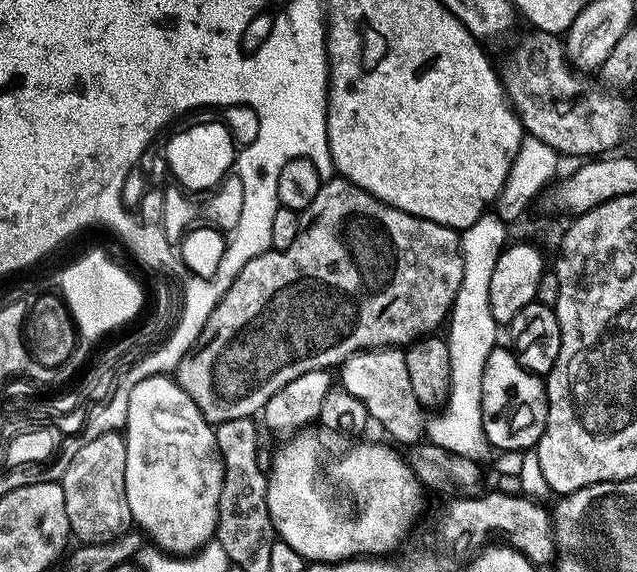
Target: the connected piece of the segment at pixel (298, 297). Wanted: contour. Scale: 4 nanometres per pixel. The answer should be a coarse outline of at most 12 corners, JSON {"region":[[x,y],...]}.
{"region":[[346,178],[173,371],[208,422],[448,321],[460,231]]}

